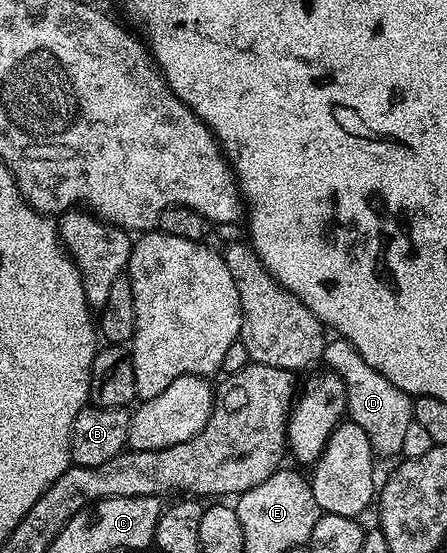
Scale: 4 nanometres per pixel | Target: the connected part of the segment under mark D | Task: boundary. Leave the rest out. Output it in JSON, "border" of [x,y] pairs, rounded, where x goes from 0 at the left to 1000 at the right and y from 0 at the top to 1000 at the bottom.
{"border":[[[761,609],[745,613],[725,622],[718,649],[736,660],[734,669],[758,680],[774,696],[779,756],[817,779],[828,808],[841,821],[870,819],[890,825],[902,814],[908,774],[926,759],[924,722],[895,702],[879,698],[848,671],[834,669],[776,615]]]}

